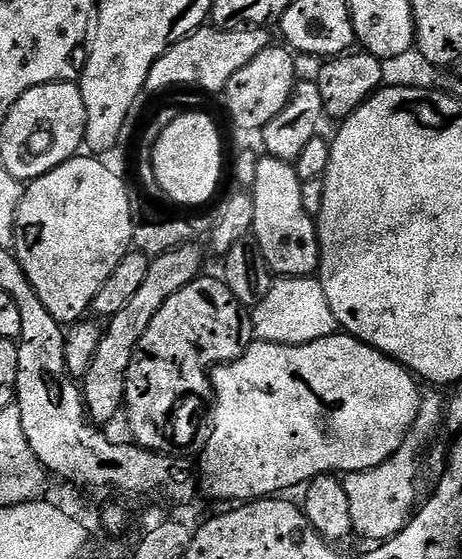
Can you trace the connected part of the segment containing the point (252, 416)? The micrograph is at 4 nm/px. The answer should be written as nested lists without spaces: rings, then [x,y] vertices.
[[[335,333],[324,337],[320,341],[297,343],[296,345],[255,341],[236,361],[224,363],[221,367],[215,367],[212,372],[212,382],[214,384],[216,418],[212,423],[208,445],[202,450],[200,456],[200,462],[202,462],[200,479],[205,486],[206,483],[210,486],[210,491],[216,498],[238,499],[234,501],[253,501],[278,497],[283,493],[290,493],[286,491],[292,490],[293,487],[299,486],[298,488],[301,488],[318,475],[367,471],[373,467],[379,467],[380,464],[388,461],[401,449],[402,443],[414,427],[424,398],[424,391],[418,388],[420,386],[419,380],[410,374],[408,368],[397,363],[396,360],[385,355],[382,351],[377,351],[372,345],[345,333]]]

